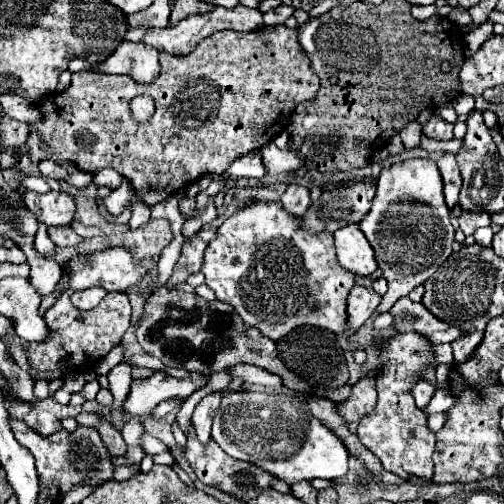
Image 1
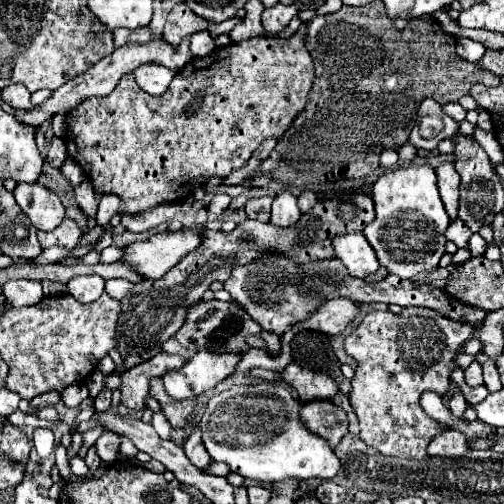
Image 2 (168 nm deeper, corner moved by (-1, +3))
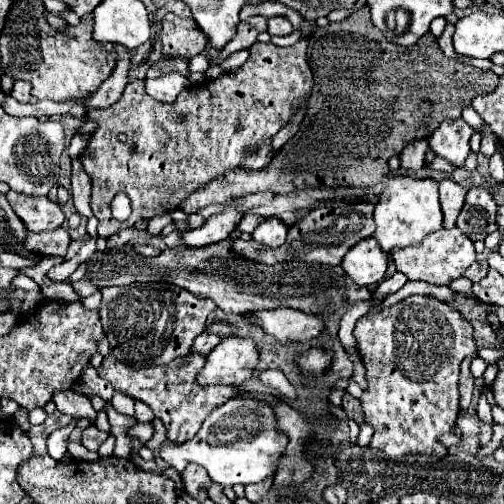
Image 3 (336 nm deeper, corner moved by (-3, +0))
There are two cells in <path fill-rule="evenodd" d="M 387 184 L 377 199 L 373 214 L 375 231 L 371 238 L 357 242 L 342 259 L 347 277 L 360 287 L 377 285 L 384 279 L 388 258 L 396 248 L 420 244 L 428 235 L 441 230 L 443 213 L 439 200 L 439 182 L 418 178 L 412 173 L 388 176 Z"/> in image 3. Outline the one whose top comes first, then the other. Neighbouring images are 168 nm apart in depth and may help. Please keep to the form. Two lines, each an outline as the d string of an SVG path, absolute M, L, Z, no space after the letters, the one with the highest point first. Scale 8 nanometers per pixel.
M412 173L407 175L388 176L387 184L382 194L377 199L373 214L375 222L375 231L372 237L380 245L381 252L391 257L396 248L407 248L407 246L420 244L428 235L441 230L443 227L443 213L439 200L439 182L434 178L418 178Z
M366 238L357 242L342 259L342 269L347 277L360 287L377 285L384 279L388 255L381 252L376 240Z

